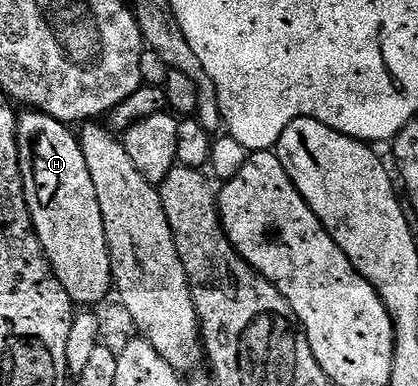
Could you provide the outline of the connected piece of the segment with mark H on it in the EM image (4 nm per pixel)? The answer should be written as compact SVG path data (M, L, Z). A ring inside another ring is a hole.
M22 111L17 118L17 164L21 168L25 207L58 282L74 305L97 306L93 304L108 292L110 295L113 274L89 171L78 137L69 132L60 120L47 114Z

